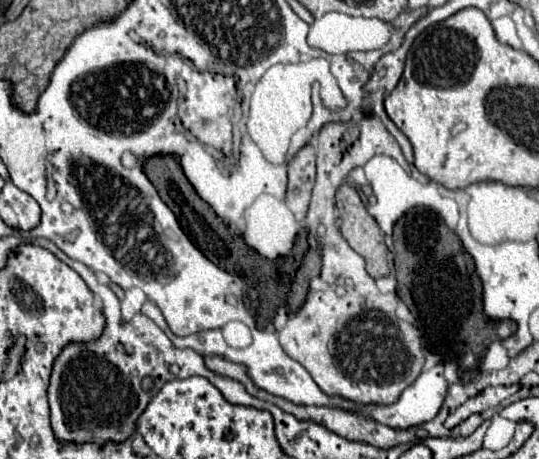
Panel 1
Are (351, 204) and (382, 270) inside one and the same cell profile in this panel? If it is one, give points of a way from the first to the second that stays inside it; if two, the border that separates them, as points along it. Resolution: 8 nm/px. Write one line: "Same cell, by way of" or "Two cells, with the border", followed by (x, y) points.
Same cell, by way of (359, 238)

